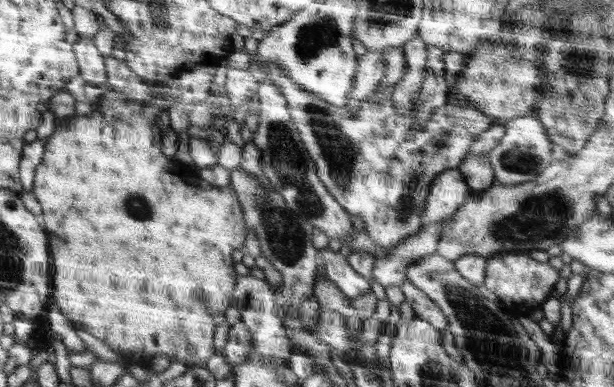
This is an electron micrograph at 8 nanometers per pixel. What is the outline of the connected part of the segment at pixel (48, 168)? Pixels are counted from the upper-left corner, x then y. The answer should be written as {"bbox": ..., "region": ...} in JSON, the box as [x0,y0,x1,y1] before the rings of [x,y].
{"bbox":[33,67,245,367],"region":[[[202,67],[199,69],[193,69],[189,72],[185,72],[176,78],[169,78],[167,82],[163,82],[161,84],[156,84],[154,89],[160,93],[162,96],[157,96],[152,99],[152,102],[138,102],[137,100],[131,99],[127,97],[124,92],[118,92],[117,90],[109,90],[104,95],[102,95],[98,99],[98,106],[95,108],[89,115],[76,116],[73,115],[68,119],[66,124],[59,129],[53,131],[53,134],[49,135],[44,143],[45,153],[43,155],[43,159],[41,163],[36,167],[35,170],[35,181],[33,181],[33,194],[35,194],[35,199],[41,204],[43,207],[43,223],[45,223],[45,231],[49,231],[49,239],[53,239],[53,263],[57,263],[57,279],[53,279],[53,301],[55,301],[61,313],[67,317],[67,319],[72,320],[74,323],[79,321],[81,323],[81,328],[87,331],[87,333],[91,333],[97,337],[97,339],[103,340],[103,343],[107,343],[112,350],[115,350],[119,355],[125,357],[125,359],[129,359],[133,357],[133,355],[137,355],[137,359],[141,359],[141,357],[151,357],[151,355],[155,356],[157,354],[167,355],[167,357],[173,361],[180,361],[186,364],[188,367],[192,366],[204,366],[208,362],[208,359],[213,355],[213,331],[215,331],[215,327],[219,325],[219,323],[223,323],[225,321],[225,311],[229,309],[229,305],[231,305],[231,301],[233,301],[233,287],[236,287],[235,279],[237,279],[237,273],[235,273],[235,269],[233,269],[233,259],[231,259],[231,253],[233,251],[237,251],[237,249],[243,249],[243,241],[245,241],[245,221],[242,215],[240,200],[237,197],[237,193],[233,191],[233,186],[227,185],[226,187],[217,188],[211,186],[208,182],[204,182],[202,179],[193,179],[188,177],[181,177],[181,172],[178,175],[171,175],[173,171],[171,169],[167,169],[169,167],[169,159],[163,155],[163,151],[161,151],[161,131],[159,131],[159,127],[155,125],[155,118],[161,114],[161,112],[168,112],[169,107],[171,107],[172,103],[177,103],[177,101],[182,104],[188,106],[191,103],[196,103],[198,100],[203,101],[206,99],[206,96],[210,94],[209,86],[211,85],[211,80],[215,78],[216,68],[213,67]]]}

